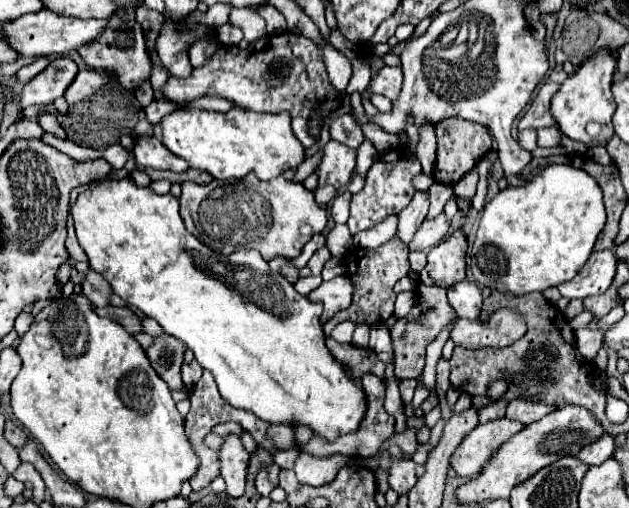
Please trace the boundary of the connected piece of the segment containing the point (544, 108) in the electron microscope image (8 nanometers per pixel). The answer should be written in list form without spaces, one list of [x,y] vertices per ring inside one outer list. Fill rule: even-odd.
[[[547,81],[543,87],[541,87],[541,91],[539,91],[539,95],[531,101],[531,105],[529,105],[529,109],[523,113],[523,117],[519,119],[519,123],[517,123],[517,131],[523,131],[523,129],[527,129],[527,127],[531,127],[531,125],[541,125],[541,127],[553,127],[553,125],[557,125],[557,121],[553,119],[553,115],[551,115],[551,99],[553,99],[553,95],[559,91],[559,85],[557,83],[553,83],[553,81]]]

